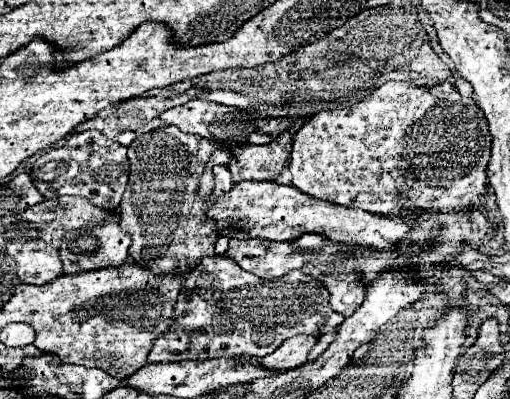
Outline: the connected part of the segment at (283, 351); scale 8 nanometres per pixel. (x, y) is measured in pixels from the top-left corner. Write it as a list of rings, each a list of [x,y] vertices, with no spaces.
[[[297,335],[297,337],[287,339],[279,349],[275,349],[271,355],[263,359],[259,357],[245,357],[245,359],[261,363],[263,367],[269,367],[269,369],[287,371],[287,369],[295,369],[297,365],[307,363],[307,355],[315,343],[317,343],[317,337],[313,335]]]

